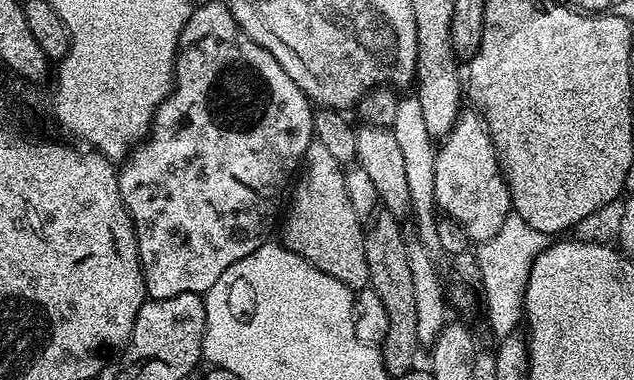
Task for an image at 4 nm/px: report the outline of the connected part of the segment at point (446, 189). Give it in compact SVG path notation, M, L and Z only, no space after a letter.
M464 109L450 132L438 143L436 149L435 204L452 221L465 224L466 236L475 244L485 242L493 237L512 211L511 189L507 186L499 155L495 153L495 145L491 139L491 134L487 131L486 122L479 117L474 109Z

